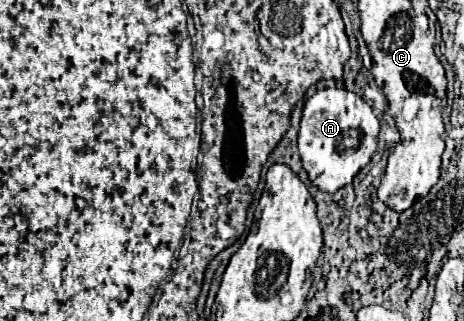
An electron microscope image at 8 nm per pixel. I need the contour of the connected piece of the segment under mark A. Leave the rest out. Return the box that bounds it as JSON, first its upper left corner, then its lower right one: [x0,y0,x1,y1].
[297,88,379,192]

